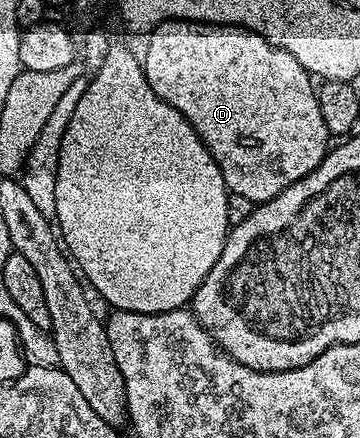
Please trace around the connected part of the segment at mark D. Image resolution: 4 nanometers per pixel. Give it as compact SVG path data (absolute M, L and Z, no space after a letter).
M162 21L156 29L151 30L146 41L147 50L141 53L141 60L145 75L149 79L149 87L153 87L153 91L157 91L159 98L169 103L169 107L181 111L181 115L185 115L193 131L197 131L201 143L205 143L205 147L219 165L221 175L227 184L228 194L236 193L256 203L268 201L281 195L285 187L309 175L309 171L313 171L319 166L321 159L325 159L325 155L329 152L329 144L327 145L329 134L325 127L325 119L321 119L317 85L311 74L305 71L305 67L301 67L301 63L297 63L297 59L289 55L289 51L281 51L281 47L273 47L273 43L269 43L264 37L248 29L236 29L233 25L208 25L201 21Z

